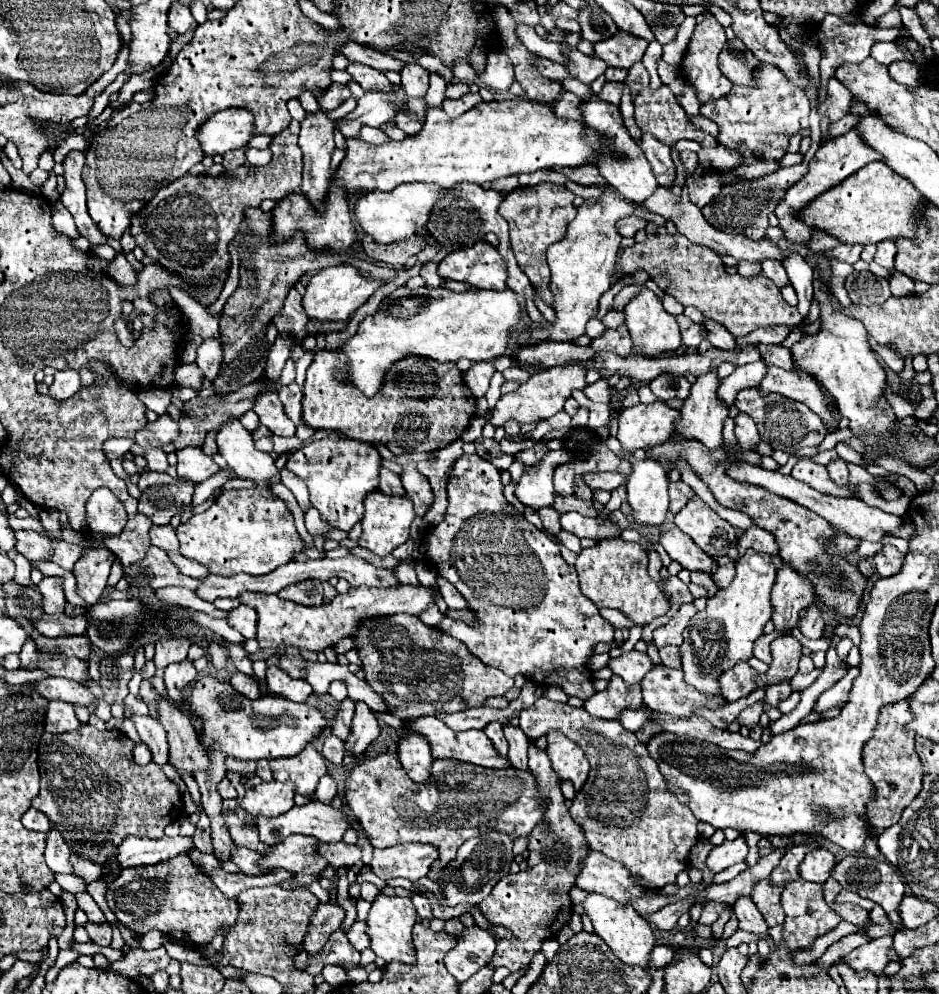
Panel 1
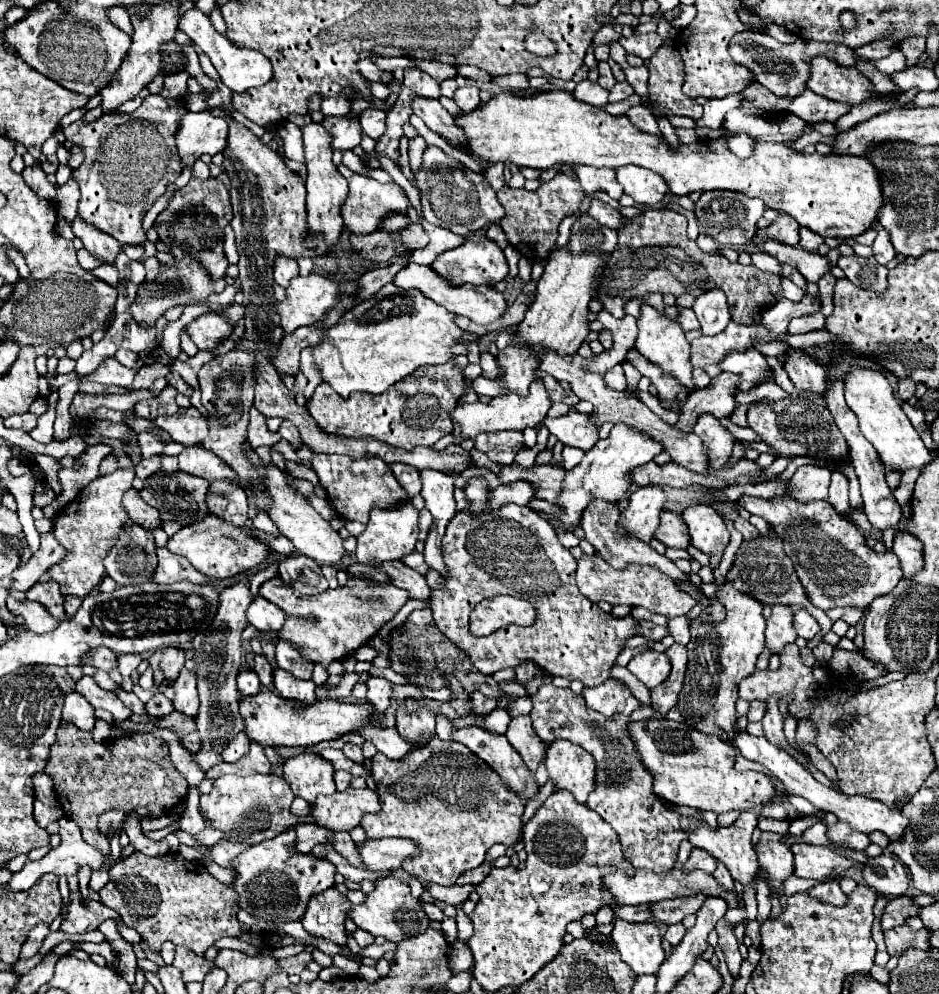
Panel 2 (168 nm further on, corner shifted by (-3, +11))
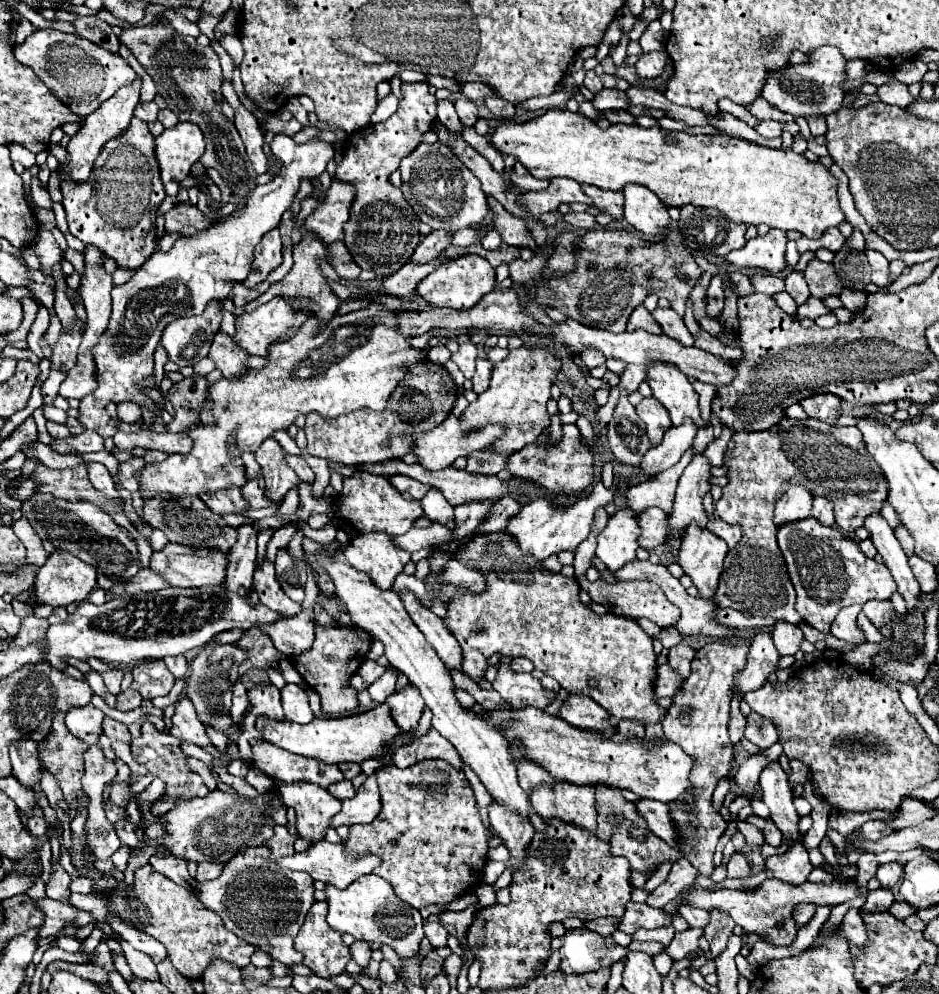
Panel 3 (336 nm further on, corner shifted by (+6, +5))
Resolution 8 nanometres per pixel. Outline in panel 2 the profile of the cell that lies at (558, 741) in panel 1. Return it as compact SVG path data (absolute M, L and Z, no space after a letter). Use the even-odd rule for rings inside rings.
M555 740L549 746L545 766L557 790L569 790L579 804L595 790L595 760L589 752L569 740Z

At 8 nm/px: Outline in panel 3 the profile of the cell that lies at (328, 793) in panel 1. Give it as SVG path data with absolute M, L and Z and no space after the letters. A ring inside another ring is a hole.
M342 780L342 782L336 782L336 784L328 786L328 792L338 800L346 800L346 798L354 798L356 796L356 790L352 788L350 780Z

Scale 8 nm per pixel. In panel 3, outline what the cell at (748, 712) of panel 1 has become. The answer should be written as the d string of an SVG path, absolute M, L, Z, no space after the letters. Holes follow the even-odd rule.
M750 712L746 716L746 732L744 732L744 736L752 744L756 744L758 748L770 748L778 740L776 726L768 718L764 718L764 716L756 714L756 712Z

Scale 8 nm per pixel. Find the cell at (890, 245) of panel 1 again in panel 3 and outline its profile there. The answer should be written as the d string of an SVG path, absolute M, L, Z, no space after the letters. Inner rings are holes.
M866 248L864 254L866 254L870 268L872 268L872 282L878 286L886 286L886 282L888 282L888 260L878 250Z

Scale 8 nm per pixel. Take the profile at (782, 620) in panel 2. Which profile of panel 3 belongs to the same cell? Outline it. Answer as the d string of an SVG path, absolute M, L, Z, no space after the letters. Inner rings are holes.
M760 630L752 636L750 652L748 652L748 664L746 668L736 674L736 692L748 692L760 688L768 674L772 674L778 666L780 654L776 654L776 646L770 638L768 630Z

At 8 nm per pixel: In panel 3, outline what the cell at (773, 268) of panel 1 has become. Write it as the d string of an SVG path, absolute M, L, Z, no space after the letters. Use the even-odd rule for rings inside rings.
M790 272L784 278L784 282L786 282L786 292L794 298L796 304L804 304L808 300L810 290L808 290L808 284L800 272Z

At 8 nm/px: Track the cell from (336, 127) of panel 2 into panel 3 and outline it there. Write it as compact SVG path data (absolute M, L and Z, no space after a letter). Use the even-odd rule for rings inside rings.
M274 136L270 148L284 166L274 180L256 186L242 212L230 214L222 224L214 224L192 238L178 238L168 252L156 250L142 268L136 270L132 280L114 286L110 324L92 350L98 368L98 388L80 400L78 420L84 422L86 428L92 428L104 438L116 434L116 420L106 412L108 402L116 404L120 400L134 400L156 410L156 404L138 390L138 386L154 388L154 348L164 326L168 326L174 318L202 314L212 300L222 300L232 292L234 280L246 280L254 246L266 232L278 226L284 210L292 206L300 180L318 178L326 170L326 164L334 158L334 144L324 140L296 144L288 136Z

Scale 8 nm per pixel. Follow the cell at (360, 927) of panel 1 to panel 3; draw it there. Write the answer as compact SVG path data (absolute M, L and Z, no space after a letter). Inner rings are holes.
M354 942L354 944L350 946L350 954L352 954L352 958L356 960L358 966L366 966L366 964L368 964L370 952L372 952L372 948L370 948L368 942Z

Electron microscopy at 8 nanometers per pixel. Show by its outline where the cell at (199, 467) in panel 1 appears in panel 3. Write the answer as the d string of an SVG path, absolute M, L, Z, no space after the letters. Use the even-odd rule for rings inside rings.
M240 488L236 490L218 490L216 494L200 494L200 500L208 504L208 508L216 514L228 514L228 512L244 512L246 502L242 498Z

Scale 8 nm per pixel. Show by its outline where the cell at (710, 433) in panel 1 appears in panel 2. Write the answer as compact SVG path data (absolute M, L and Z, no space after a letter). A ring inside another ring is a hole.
M701 416L695 424L695 434L701 438L701 442L707 448L711 468L713 470L723 468L733 450L731 432L725 430L715 416Z

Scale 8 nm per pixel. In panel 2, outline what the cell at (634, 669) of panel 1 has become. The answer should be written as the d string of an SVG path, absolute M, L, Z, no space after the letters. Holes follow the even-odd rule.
M645 652L641 656L635 656L627 668L649 688L657 688L659 684L663 684L669 678L671 672L671 662L665 654L659 652Z

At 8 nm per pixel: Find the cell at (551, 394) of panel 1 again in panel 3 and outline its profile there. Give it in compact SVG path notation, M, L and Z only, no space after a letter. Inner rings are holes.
M450 414L448 420L444 420L442 424L438 424L436 428L422 432L422 434L414 434L414 454L418 456L418 462L428 468L428 470L442 470L446 466L450 466L458 456L466 456L468 452L474 450L482 450L484 446L490 446L490 442L494 442L496 438L504 436L504 428L502 426L482 426L480 430L472 430L472 432L464 432L462 430L462 416L454 416Z

